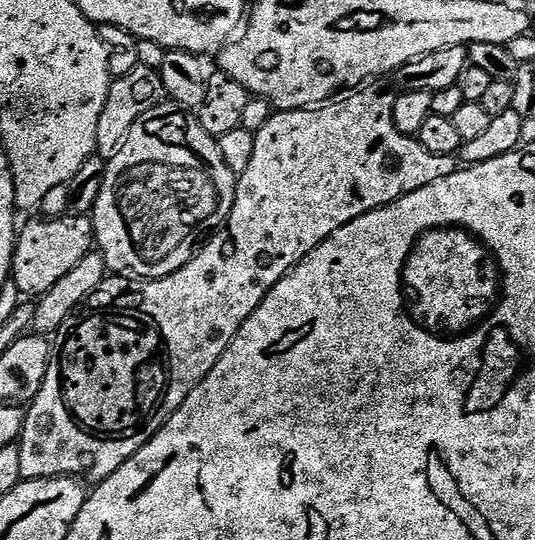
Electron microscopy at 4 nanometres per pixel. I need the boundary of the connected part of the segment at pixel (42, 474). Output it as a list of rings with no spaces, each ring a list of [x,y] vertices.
[[[369,90],[354,91],[352,95],[345,98],[350,100],[345,100],[342,104],[329,102],[318,108],[300,108],[294,112],[274,111],[267,126],[263,126],[263,130],[255,134],[255,154],[251,156],[247,170],[240,173],[237,181],[237,197],[227,221],[229,236],[214,235],[208,241],[210,244],[206,243],[189,263],[184,264],[179,271],[172,272],[169,276],[162,276],[160,280],[142,280],[113,274],[103,281],[101,287],[93,293],[91,303],[84,309],[85,317],[74,326],[73,333],[66,338],[65,345],[61,348],[61,357],[58,360],[57,357],[50,359],[43,390],[39,390],[37,397],[28,405],[25,429],[21,432],[19,441],[21,474],[24,479],[51,480],[55,476],[68,476],[80,478],[85,482],[90,482],[89,480],[100,482],[111,474],[115,474],[115,470],[119,470],[123,462],[127,462],[144,444],[151,438],[155,438],[160,428],[164,428],[165,423],[180,410],[186,398],[207,378],[207,374],[211,374],[219,358],[223,358],[223,354],[228,352],[239,330],[251,318],[253,311],[265,301],[265,295],[288,272],[291,272],[300,260],[310,256],[321,243],[331,238],[331,234],[335,234],[355,218],[373,212],[376,208],[385,208],[388,204],[394,204],[405,193],[414,192],[423,186],[431,186],[431,182],[439,182],[441,178],[447,178],[451,173],[458,171],[459,164],[454,157],[431,154],[431,150],[422,146],[420,139],[405,136],[397,129],[397,123],[393,117],[394,97],[392,95],[384,96],[381,92],[365,91]]]

